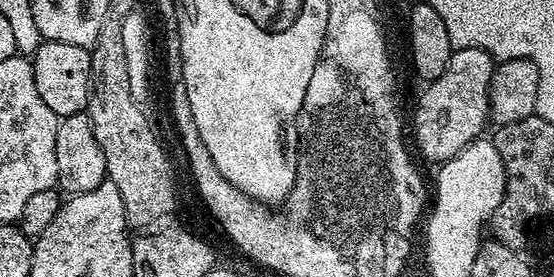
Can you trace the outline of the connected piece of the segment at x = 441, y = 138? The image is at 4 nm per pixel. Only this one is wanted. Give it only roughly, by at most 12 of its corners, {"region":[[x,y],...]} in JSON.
{"region":[[453,50],[420,105],[419,154],[453,159],[489,126],[497,60]]}

